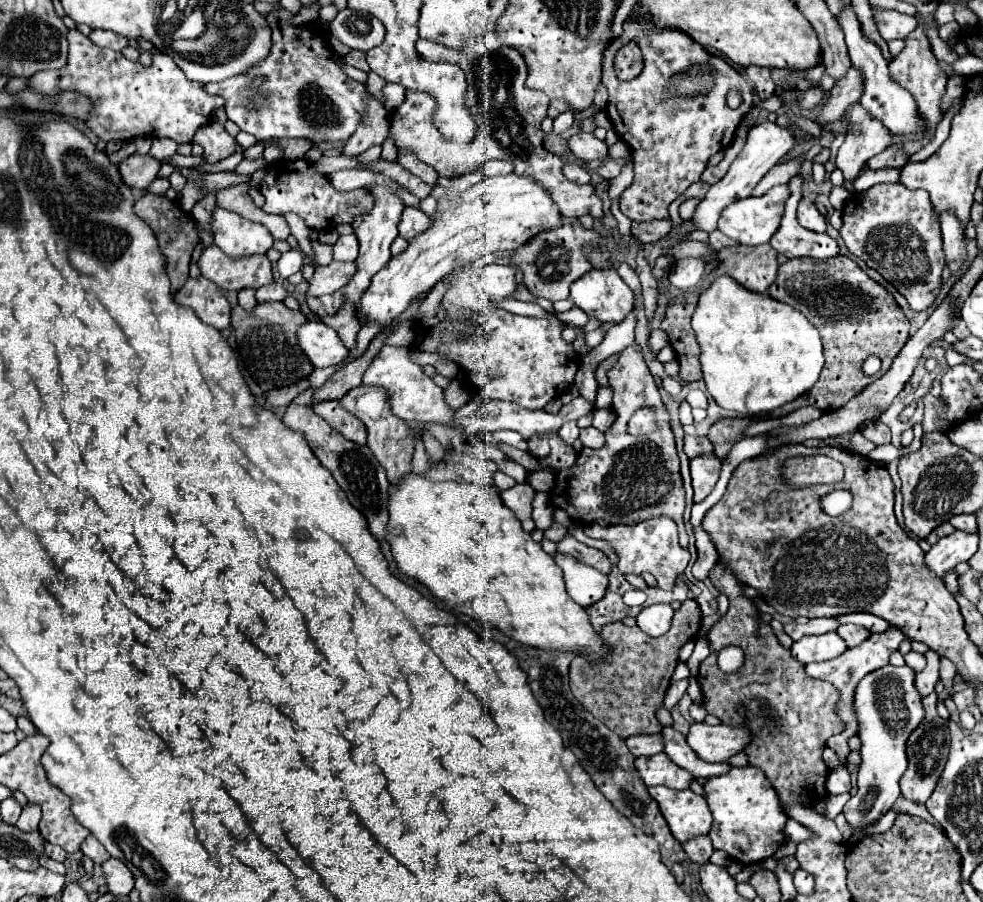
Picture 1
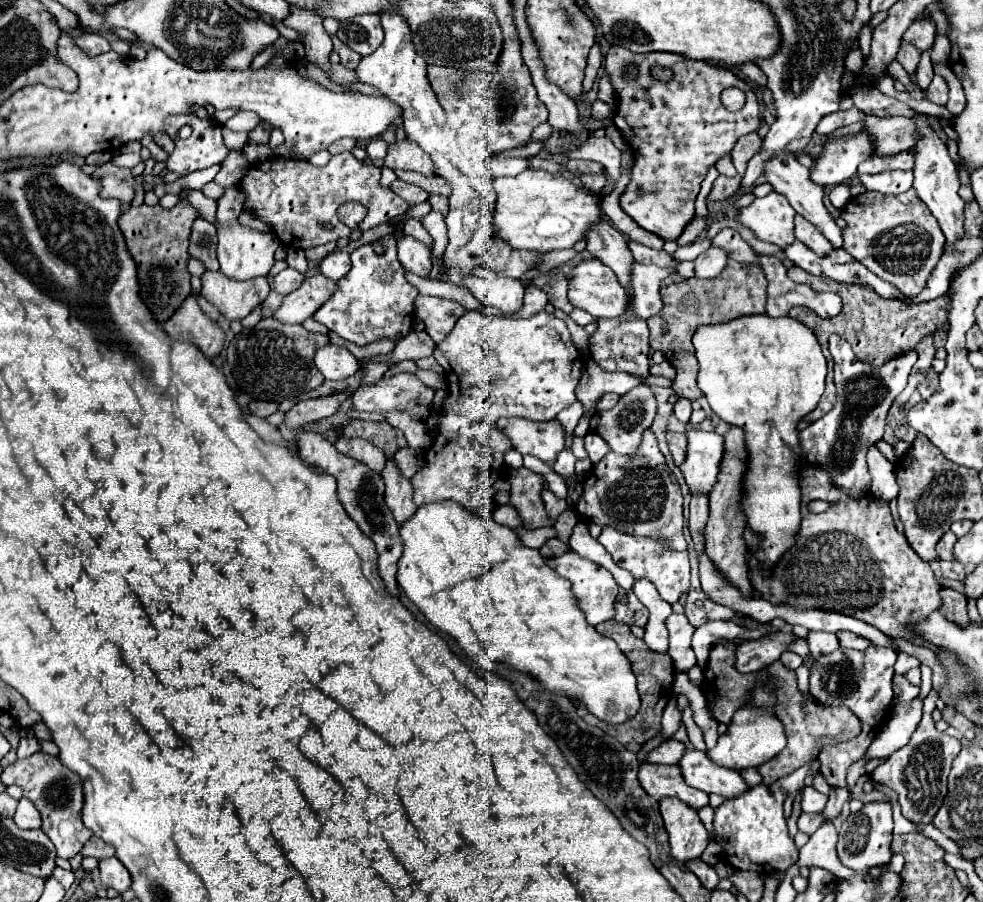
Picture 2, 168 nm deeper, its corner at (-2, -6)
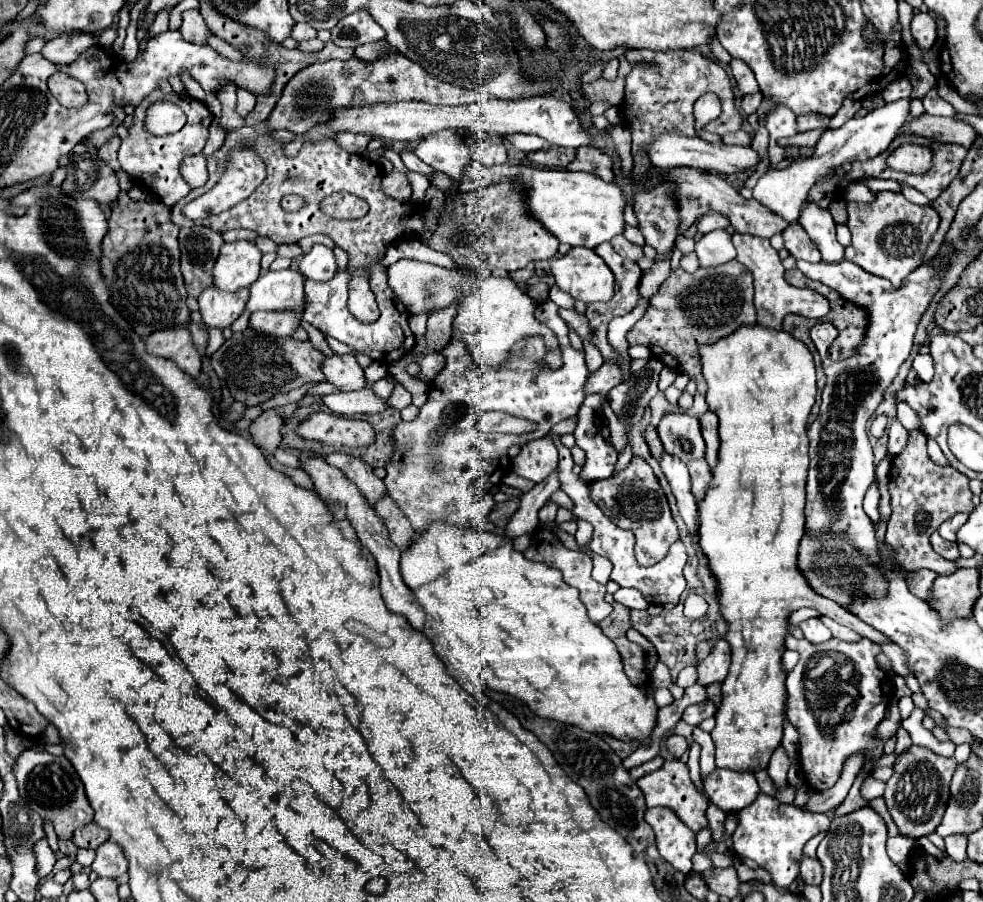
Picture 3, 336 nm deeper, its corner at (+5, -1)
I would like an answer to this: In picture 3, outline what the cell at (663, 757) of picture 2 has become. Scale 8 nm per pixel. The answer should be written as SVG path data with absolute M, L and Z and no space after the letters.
M671 735L669 739L667 739L667 749L669 749L669 753L675 757L675 759L681 759L681 755L687 751L687 741L685 741L685 737L679 737L679 735Z

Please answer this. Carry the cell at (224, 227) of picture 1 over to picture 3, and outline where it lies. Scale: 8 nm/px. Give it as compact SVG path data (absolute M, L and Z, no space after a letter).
M233 241L221 247L219 259L215 263L215 287L225 291L237 291L249 287L261 275L261 251L253 241Z

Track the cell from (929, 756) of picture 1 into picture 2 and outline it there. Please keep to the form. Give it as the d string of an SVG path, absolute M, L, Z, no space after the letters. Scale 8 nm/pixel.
M934 690L924 698L924 716L922 716L916 732L912 734L912 740L904 748L900 748L892 756L888 756L872 772L872 778L876 782L882 782L898 792L898 796L900 796L898 802L902 806L904 818L908 818L910 822L920 822L920 824L930 824L934 814L942 806L942 800L946 796L946 778L950 774L952 760L958 756L958 752L962 748L958 738L938 732L934 726L932 710L936 708L938 698L940 696Z

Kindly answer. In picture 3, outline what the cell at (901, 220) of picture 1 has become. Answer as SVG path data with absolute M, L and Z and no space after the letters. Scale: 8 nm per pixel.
M885 191L871 203L847 203L847 211L847 227L853 233L853 241L845 249L845 259L877 277L889 279L895 287L917 269L917 263L921 263L921 257L939 227L939 215L933 207L919 207L901 193Z

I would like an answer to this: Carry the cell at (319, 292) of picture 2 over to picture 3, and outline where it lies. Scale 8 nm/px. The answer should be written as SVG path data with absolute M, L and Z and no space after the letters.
M259 311L249 315L249 327L267 335L275 337L287 337L291 335L299 325L299 313L297 311L287 311L287 313L269 313L269 311Z

